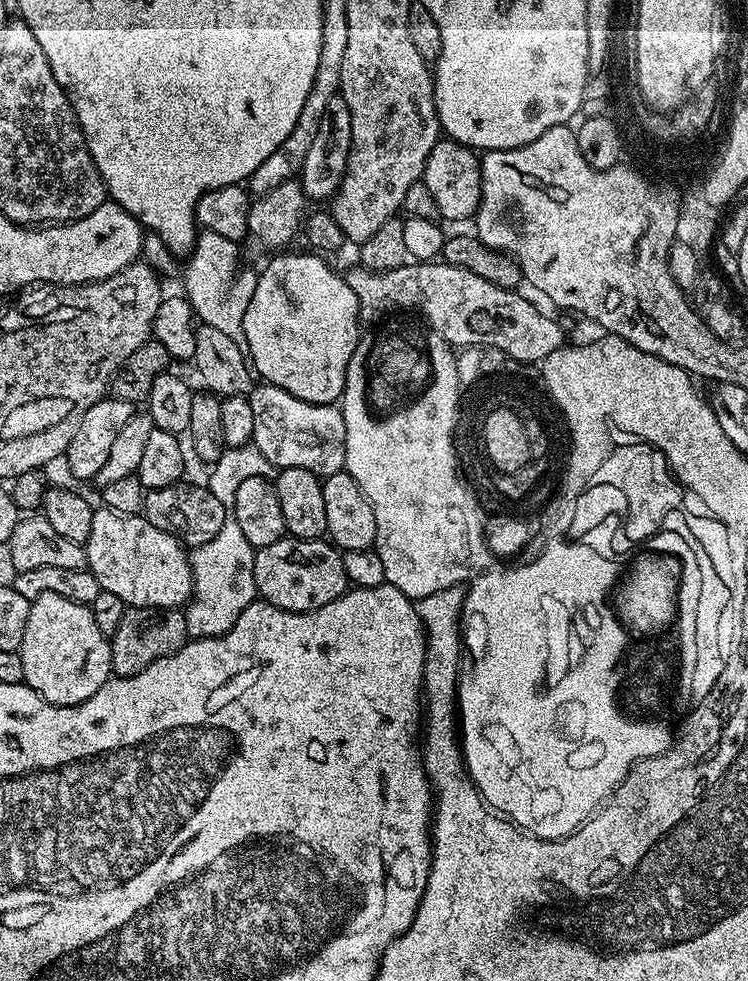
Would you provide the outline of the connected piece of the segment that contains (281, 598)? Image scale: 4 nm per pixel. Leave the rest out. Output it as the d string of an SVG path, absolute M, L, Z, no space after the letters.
M287 534L278 542L273 542L271 546L262 546L256 549L254 582L261 601L291 612L313 612L318 610L322 606L337 600L350 587L350 581L344 569L344 557L327 539L303 540L297 536Z

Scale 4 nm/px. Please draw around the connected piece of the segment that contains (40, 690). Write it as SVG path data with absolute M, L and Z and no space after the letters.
M38 594L32 600L19 653L24 683L46 702L58 706L86 702L113 675L112 645L98 630L91 607L62 598L62 594Z

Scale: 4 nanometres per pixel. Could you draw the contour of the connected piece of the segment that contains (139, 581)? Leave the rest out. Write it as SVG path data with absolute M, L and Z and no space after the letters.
M97 507L92 513L90 538L84 552L88 555L86 567L98 578L101 589L118 594L128 608L180 610L192 599L192 567L185 545L169 532L158 530L142 514L123 516Z

